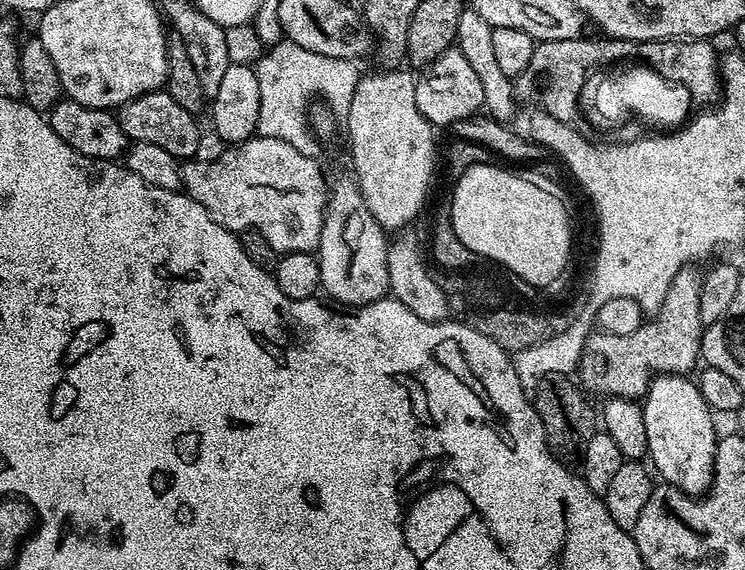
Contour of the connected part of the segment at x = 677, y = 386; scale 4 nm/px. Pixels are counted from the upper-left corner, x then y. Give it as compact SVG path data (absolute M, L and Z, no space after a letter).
M684 374L657 377L648 388L648 393L642 397L647 459L663 483L672 484L688 495L700 496L712 487L718 435L716 424L712 421L714 412L703 400L699 383L695 379L688 379L692 378Z

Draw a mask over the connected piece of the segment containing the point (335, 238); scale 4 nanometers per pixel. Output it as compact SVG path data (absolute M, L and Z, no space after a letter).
M355 179L333 183L328 198L328 211L320 235L318 259L320 262L320 287L329 292L340 306L359 306L389 295L388 245L385 229L364 205L360 187Z

